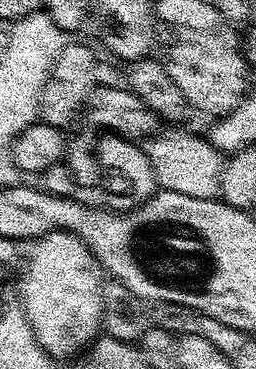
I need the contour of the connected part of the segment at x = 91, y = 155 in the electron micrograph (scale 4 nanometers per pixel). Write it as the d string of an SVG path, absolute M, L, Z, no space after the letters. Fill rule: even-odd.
M100 86L93 88L92 93L86 99L86 103L80 109L80 114L70 126L70 136L66 141L66 164L77 186L88 189L97 188L100 185L100 168L96 158L96 143L98 135L107 134L111 131L125 139L148 139L157 132L158 118L144 105L141 98L128 87Z

